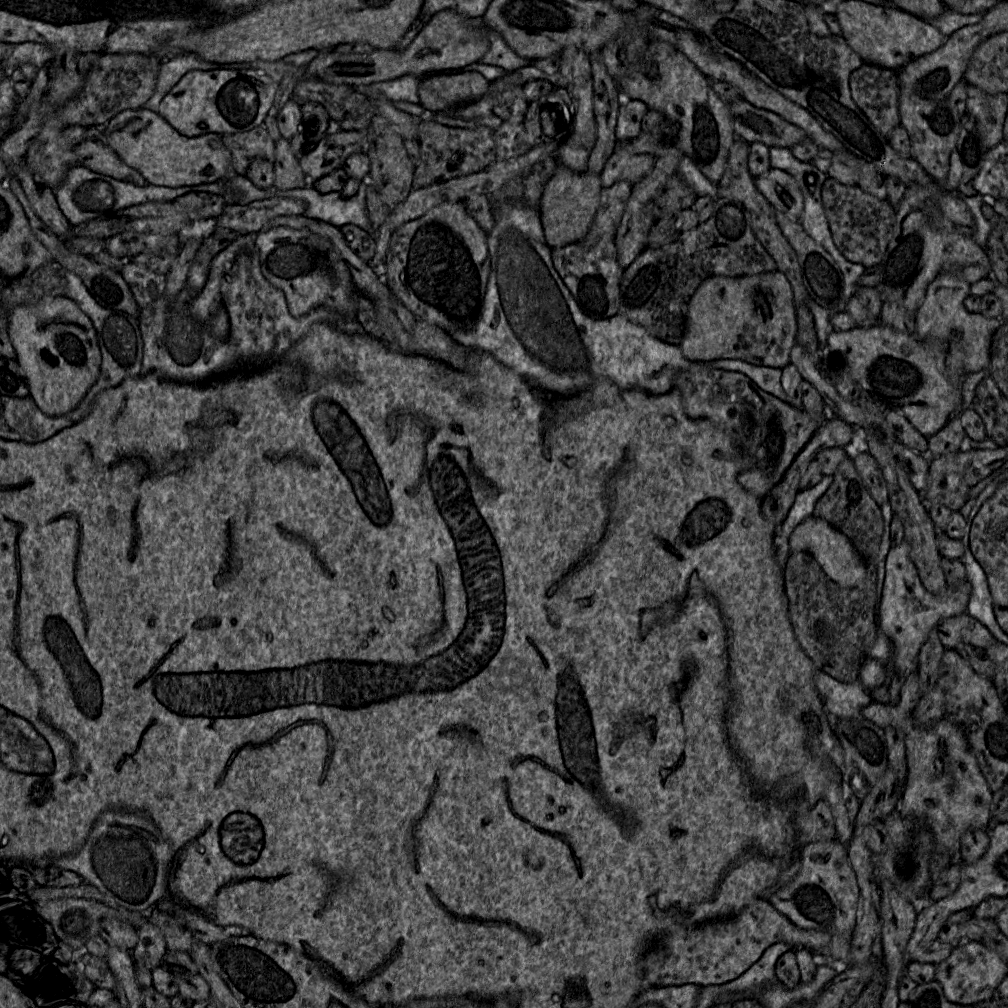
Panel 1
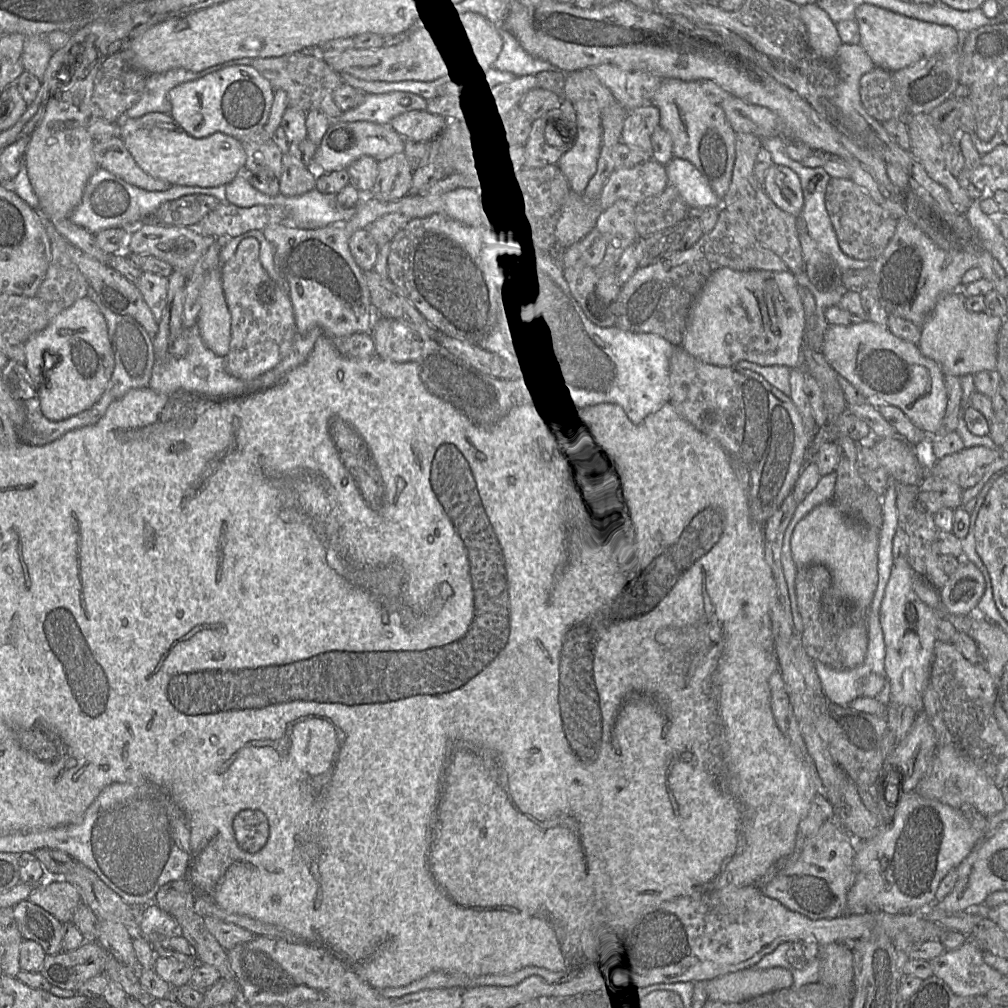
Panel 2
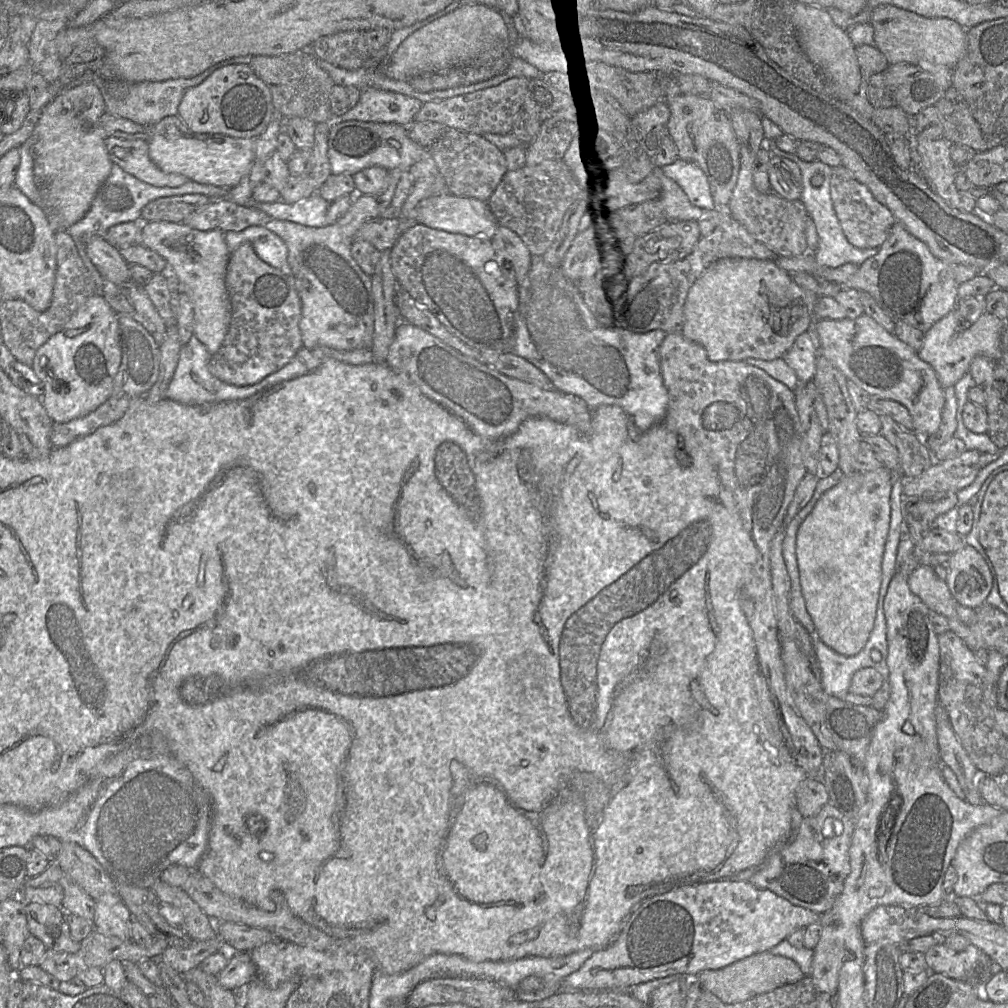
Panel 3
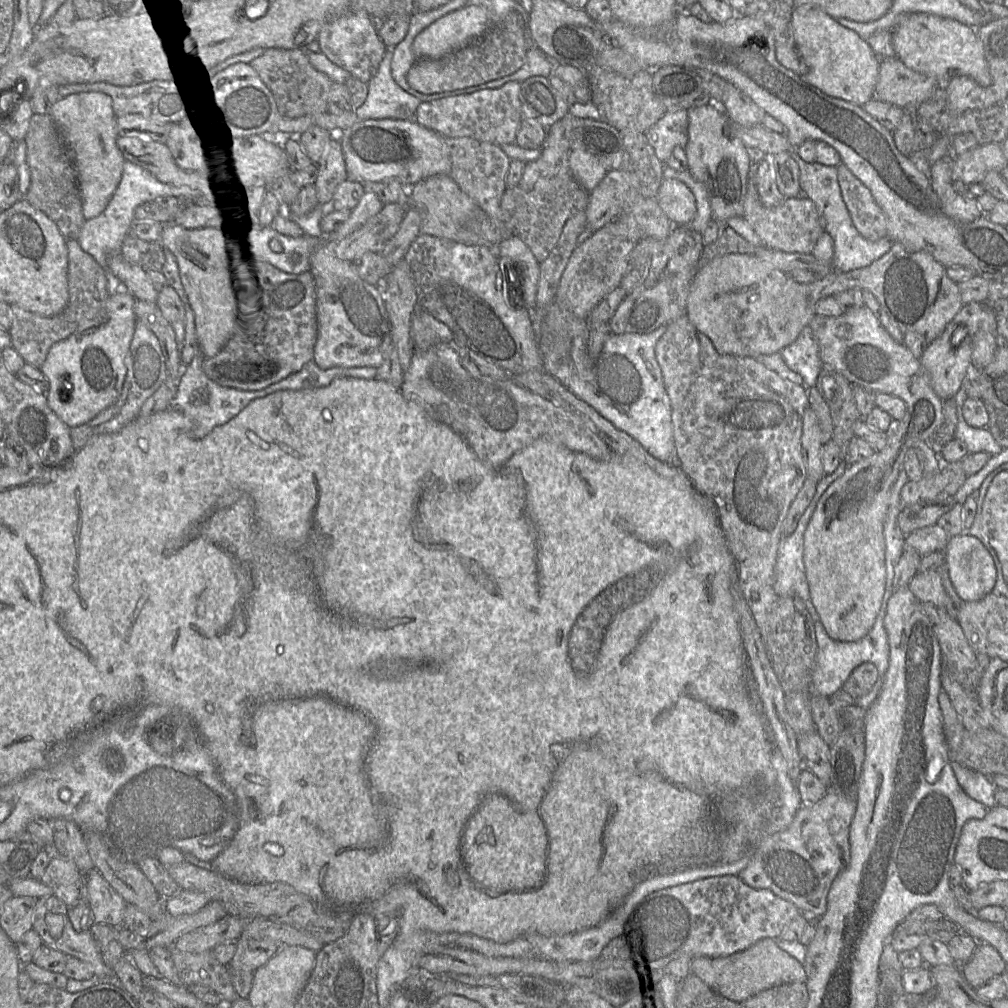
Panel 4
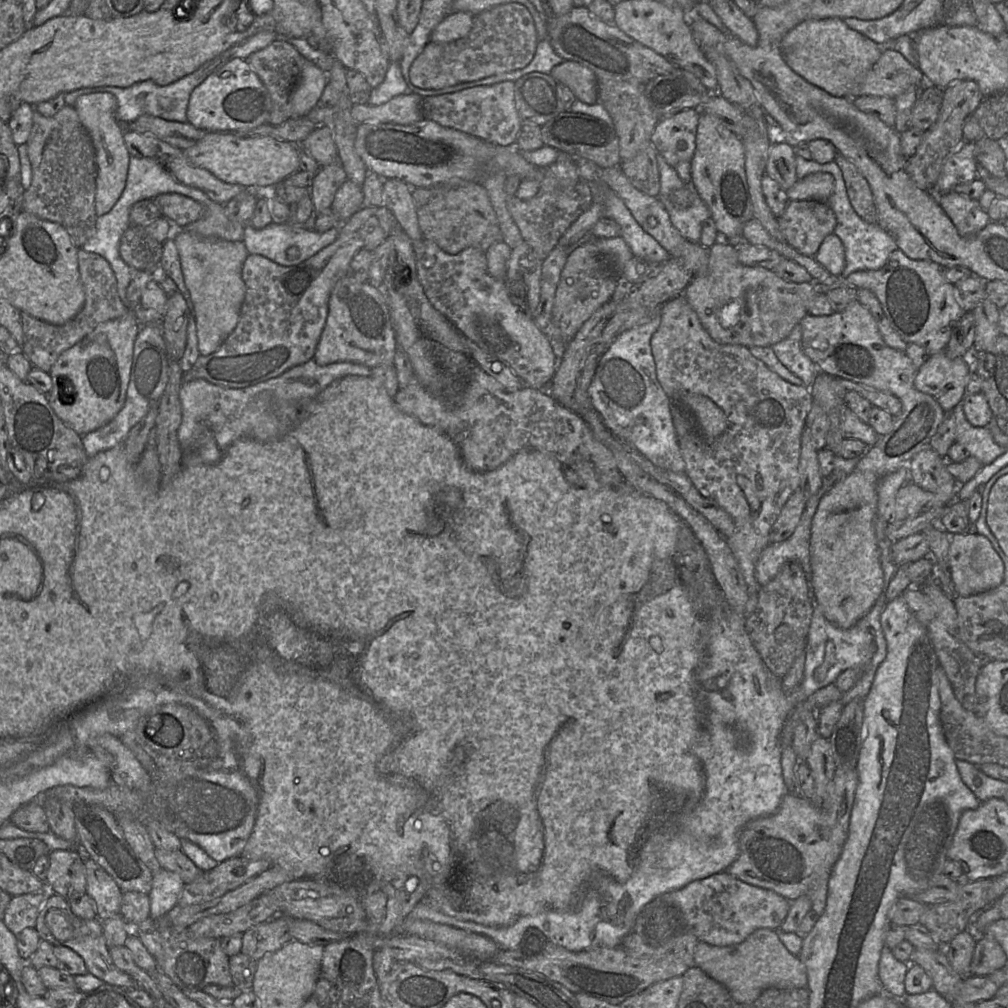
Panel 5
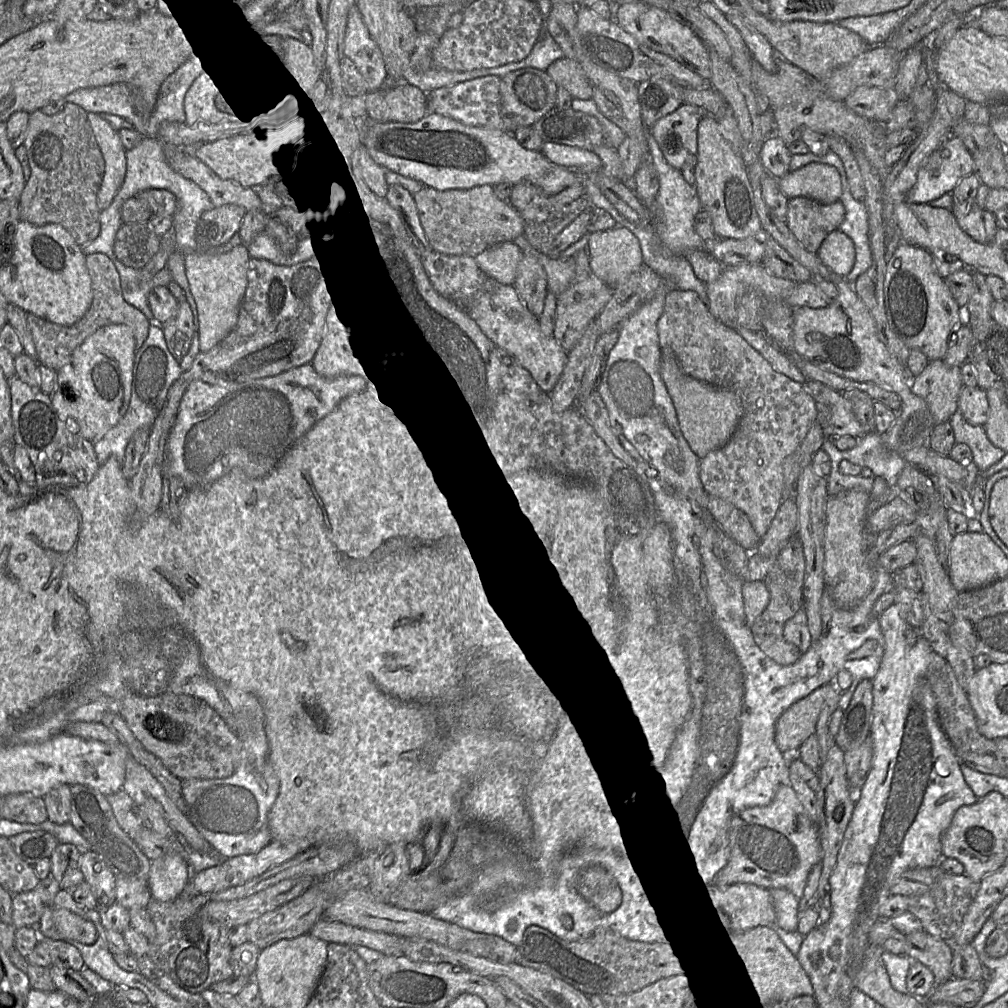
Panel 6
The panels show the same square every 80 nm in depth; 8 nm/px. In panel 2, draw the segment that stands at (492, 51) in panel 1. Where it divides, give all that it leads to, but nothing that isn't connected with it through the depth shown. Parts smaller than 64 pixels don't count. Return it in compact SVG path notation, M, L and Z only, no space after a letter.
M498 28L498 32L503 40L503 47L495 60L501 68L513 73L514 75L537 74L542 71L553 71L554 64L529 54L519 43L517 38L506 29Z

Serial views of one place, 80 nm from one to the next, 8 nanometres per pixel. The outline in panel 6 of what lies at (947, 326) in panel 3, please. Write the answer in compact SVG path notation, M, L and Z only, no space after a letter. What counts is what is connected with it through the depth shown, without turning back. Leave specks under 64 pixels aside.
M942 359L931 360L920 374L911 377L913 393L925 400L936 424L949 421L958 409L963 386L960 366L949 366Z

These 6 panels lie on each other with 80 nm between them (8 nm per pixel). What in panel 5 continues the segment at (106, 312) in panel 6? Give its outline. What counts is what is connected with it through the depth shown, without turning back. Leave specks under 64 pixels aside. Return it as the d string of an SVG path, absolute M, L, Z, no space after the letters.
M78 248L78 267L80 280L85 290L85 303L80 312L68 322L56 325L21 311L23 344L20 350L35 366L49 372L62 352L71 348L91 333L100 323L125 316L129 306L120 298L117 280L109 262L99 254Z

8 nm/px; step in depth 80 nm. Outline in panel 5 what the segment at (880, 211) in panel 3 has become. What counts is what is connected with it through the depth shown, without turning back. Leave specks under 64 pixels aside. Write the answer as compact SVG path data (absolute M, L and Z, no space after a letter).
M838 153L835 162L842 171L847 195L853 209L866 222L877 223L877 209L868 181L843 155Z

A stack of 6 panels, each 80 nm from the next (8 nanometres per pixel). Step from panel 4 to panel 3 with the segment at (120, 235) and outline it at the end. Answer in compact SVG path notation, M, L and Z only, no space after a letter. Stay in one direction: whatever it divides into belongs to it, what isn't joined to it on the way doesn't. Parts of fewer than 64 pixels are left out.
M113 165L110 175L98 189L88 212L81 220L67 228L66 231L73 237L82 257L83 253L86 251L86 245L90 238L104 238L105 234L111 227L125 222L137 221L141 218L141 211L143 207L152 200L162 197L173 197L186 194L202 194L210 197L211 199L227 199L225 197L228 195L228 188L232 187L206 185L194 181L188 181L182 186L174 188L156 187L125 172L118 165Z

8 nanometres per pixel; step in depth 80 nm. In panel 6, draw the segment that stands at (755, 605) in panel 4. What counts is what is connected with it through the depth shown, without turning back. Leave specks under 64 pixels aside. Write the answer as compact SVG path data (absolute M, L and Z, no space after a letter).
M672 289L666 294L657 330L661 352L671 350L685 374L709 385L728 389L740 399L743 414L734 434L723 447L700 459L699 476L704 490L709 495L720 498L742 511L757 536L762 538L783 501L784 460L799 447L811 425L817 420L815 399L805 388L805 383L795 382L776 372L737 330L716 319L694 291Z

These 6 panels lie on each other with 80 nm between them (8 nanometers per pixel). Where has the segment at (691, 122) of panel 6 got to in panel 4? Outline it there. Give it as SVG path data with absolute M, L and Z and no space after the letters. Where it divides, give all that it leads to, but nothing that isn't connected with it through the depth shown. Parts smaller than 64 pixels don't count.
M668 109L645 133L656 157L665 163L675 147L684 147L688 141L688 109Z

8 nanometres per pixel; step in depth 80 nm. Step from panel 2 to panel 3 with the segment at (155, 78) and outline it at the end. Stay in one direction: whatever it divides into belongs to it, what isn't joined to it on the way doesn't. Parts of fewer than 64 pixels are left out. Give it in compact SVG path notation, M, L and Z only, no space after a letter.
M212 66L207 70L205 70L203 73L191 78L178 78L178 79L170 79L158 82L148 81L148 82L135 83L132 84L128 95L124 99L115 99L112 96L110 96L106 91L105 83L99 83L99 87L101 89L102 96L104 98L107 113L116 117L122 117L128 119L134 123L143 125L145 127L150 127L167 116L178 116L178 108L185 92L188 89L203 83L211 74L213 74L213 72L215 72L218 69L220 68L214 70Z

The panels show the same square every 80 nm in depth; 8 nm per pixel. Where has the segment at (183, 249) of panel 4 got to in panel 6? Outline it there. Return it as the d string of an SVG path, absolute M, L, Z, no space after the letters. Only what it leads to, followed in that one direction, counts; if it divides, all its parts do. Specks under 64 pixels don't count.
M244 244L225 253L197 251L184 254L186 276L198 309L201 352L211 350L237 325L241 303L248 286L250 259L248 247Z

